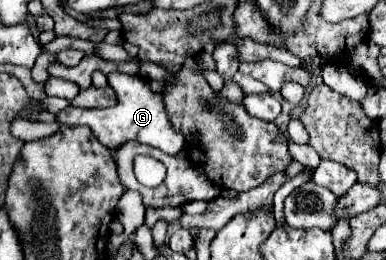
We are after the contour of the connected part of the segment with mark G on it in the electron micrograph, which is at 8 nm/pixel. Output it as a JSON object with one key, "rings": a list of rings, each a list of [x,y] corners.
{"rings":[[[111,72],[109,84],[119,98],[117,106],[103,108],[103,110],[85,110],[85,108],[69,106],[57,114],[57,122],[59,124],[81,124],[81,126],[93,128],[93,134],[97,136],[97,140],[111,152],[115,152],[129,140],[155,146],[169,156],[175,156],[177,152],[181,152],[181,148],[185,148],[185,138],[179,132],[175,132],[175,128],[171,128],[161,94],[153,94],[145,78],[129,76],[123,72]]]}

